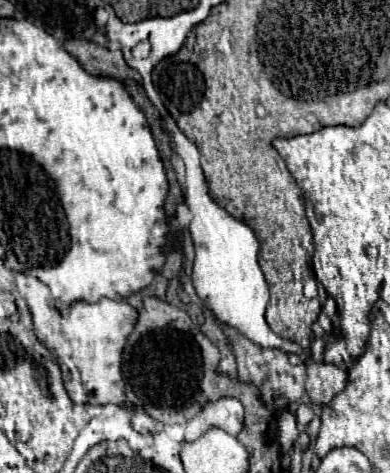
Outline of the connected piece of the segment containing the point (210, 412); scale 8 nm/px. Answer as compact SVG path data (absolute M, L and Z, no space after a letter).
M219 398L209 402L195 418L187 422L185 440L197 440L209 428L221 428L231 436L237 436L243 428L243 414L241 402L237 398Z

